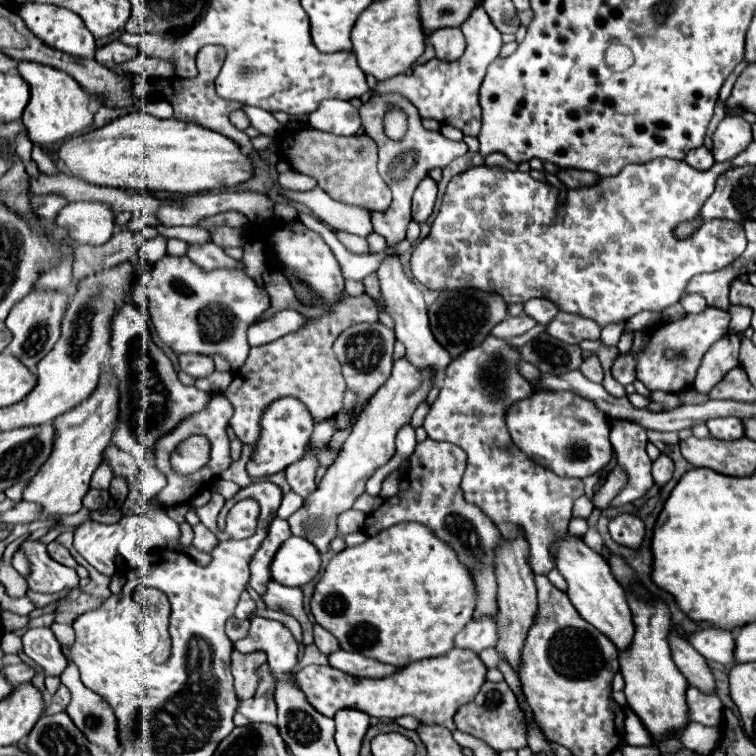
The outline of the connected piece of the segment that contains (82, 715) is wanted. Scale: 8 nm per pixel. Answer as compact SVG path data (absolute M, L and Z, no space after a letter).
M72 644L62 646L62 654L66 656L68 666L66 666L66 672L62 672L62 676L60 676L62 684L66 684L72 692L72 700L66 708L66 714L84 732L84 736L90 742L106 748L110 754L116 754L118 738L116 738L114 712L98 694L94 694L80 682L78 666L68 656L70 648L72 648Z

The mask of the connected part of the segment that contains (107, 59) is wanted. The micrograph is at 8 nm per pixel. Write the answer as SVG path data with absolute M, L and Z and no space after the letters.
M112 42L112 44L106 44L104 48L96 48L94 58L108 68L116 68L118 64L124 64L134 58L134 48L130 48L122 42Z

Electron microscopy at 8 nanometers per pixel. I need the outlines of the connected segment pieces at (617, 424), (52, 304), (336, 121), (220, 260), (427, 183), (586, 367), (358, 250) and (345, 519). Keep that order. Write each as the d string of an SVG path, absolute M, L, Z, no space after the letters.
M614 420L610 442L618 456L618 464L628 472L626 488L612 500L612 506L622 506L640 500L654 486L652 460L646 454L646 428L636 422Z
M32 290L26 294L6 318L6 326L12 332L12 342L6 346L4 352L16 356L22 364L26 364L30 370L36 368L36 364L54 348L60 336L62 316L66 312L66 304L70 304L70 296L66 292L46 292L46 290Z
M322 102L310 114L310 126L336 136L352 136L360 130L360 116L350 102Z
M202 244L202 246L188 246L186 254L194 264L198 264L204 270L217 268L229 268L244 270L244 264L240 260L232 260L226 252L216 244Z
M424 178L412 198L412 220L418 224L426 222L436 204L436 182L432 178Z
M596 356L586 358L586 360L582 362L582 366L580 366L580 372L582 372L588 380L592 380L592 382L602 382L602 380L604 380L604 370L602 370L602 366L600 366L600 362L598 362Z
M338 232L338 240L354 254L368 254L368 250L370 250L366 238L358 238L358 236L352 236L346 232Z
M346 510L338 516L338 532L340 536L348 536L348 534L354 534L358 530L362 530L362 524L364 524L364 514L358 512L358 510Z

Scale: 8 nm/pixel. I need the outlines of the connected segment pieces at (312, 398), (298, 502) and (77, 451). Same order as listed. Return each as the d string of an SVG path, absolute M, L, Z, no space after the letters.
M282 268L282 274L288 278L288 282L292 284L292 290L298 298L298 302L302 306L318 306L322 310L326 310L326 314L322 316L316 316L316 318L306 318L306 324L302 328L298 328L296 332L292 334L286 334L278 340L274 340L272 344L264 344L264 346L258 346L258 348L250 348L250 354L248 354L248 360L246 364L234 374L234 380L230 382L230 386L226 388L226 398L232 402L234 406L234 416L232 416L232 430L236 432L236 436L244 442L244 444L254 444L258 440L258 434L260 434L260 428L258 428L258 418L262 414L262 410L274 402L276 398L282 398L282 396L294 396L298 400L302 400L308 410L312 412L312 418L314 422L322 422L322 420L328 420L332 418L336 412L342 410L342 400L344 400L344 394L346 394L346 382L342 378L342 372L340 372L340 364L334 356L334 350L332 350L332 344L334 340L350 326L354 324L360 324L360 322L378 322L378 306L374 300L370 300L370 296L362 294L362 296L350 296L350 294L342 294L342 300L338 300L338 304L322 304L322 300L318 300L318 294L310 292L310 288L306 288L306 284L294 284L294 280L290 280L290 272L286 268Z
M288 492L286 496L284 496L284 500L282 500L282 504L280 504L280 508L278 508L278 518L288 518L288 516L292 516L300 506L302 506L302 498L298 496L298 494L294 494L294 492Z
M104 364L96 390L82 404L60 414L52 422L54 452L24 490L24 500L42 504L44 512L52 516L74 514L82 508L82 498L90 490L90 478L100 466L106 446L112 442L110 436L114 432L114 420L118 420L118 388L114 388L114 376L110 376L110 372L110 364Z

